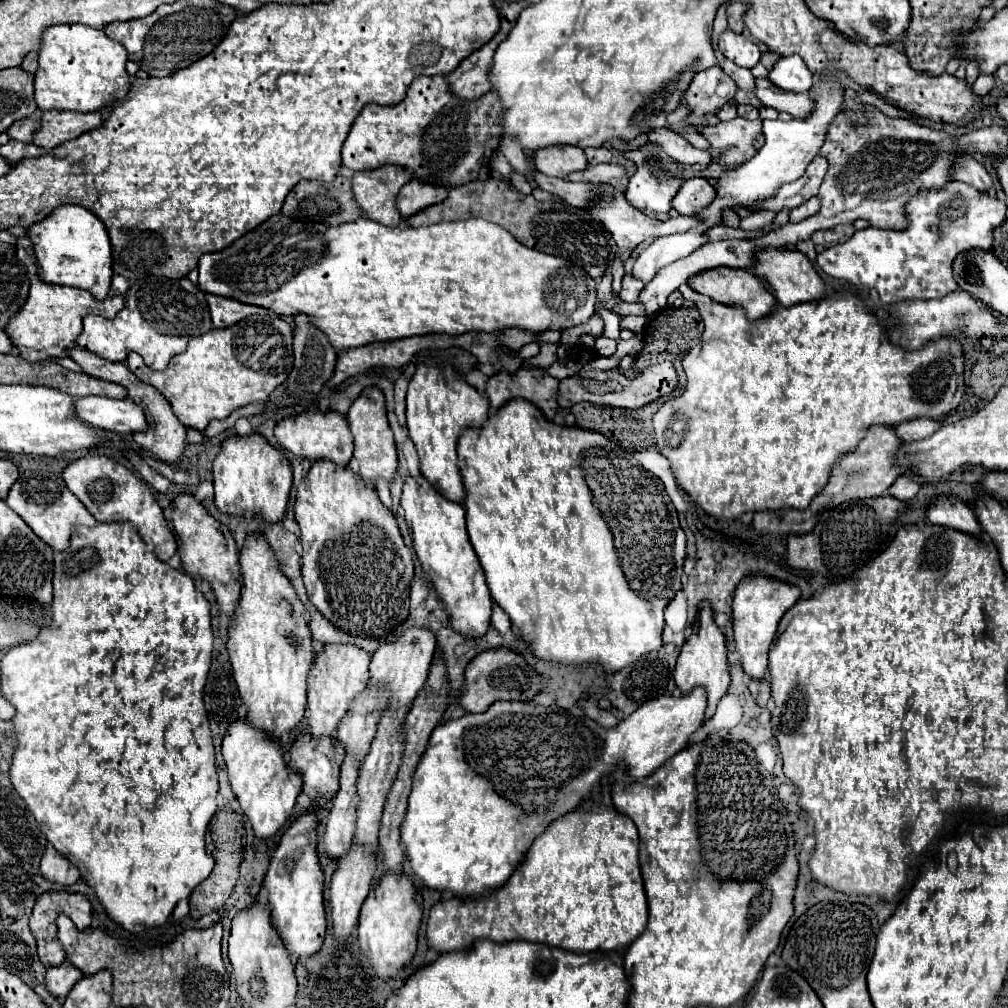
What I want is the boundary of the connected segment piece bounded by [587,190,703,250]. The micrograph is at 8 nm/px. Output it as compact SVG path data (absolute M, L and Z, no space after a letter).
M615 190L613 192L613 202L605 202L601 200L599 204L591 204L587 210L595 212L597 218L609 228L609 232L613 234L613 240L617 242L619 248L625 248L625 250L633 250L637 248L639 244L643 244L645 240L651 240L651 238L657 238L657 236L669 236L669 234L679 234L679 232L687 232L691 228L697 228L703 220L697 218L697 216L677 216L677 218L671 218L667 222L663 220L657 220L653 216L645 216L643 212L637 212L633 206L627 204L627 200L623 198L623 192Z

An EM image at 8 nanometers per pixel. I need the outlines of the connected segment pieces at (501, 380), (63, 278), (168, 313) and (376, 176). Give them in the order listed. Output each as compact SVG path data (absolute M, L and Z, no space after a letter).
M519 370L517 374L499 372L487 380L485 394L491 406L489 412L497 412L513 398L523 398L531 400L531 404L551 420L557 412L557 386L559 380L547 376L543 370Z
M63 204L55 208L45 220L33 224L29 230L33 240L33 250L37 264L41 268L41 280L49 284L75 286L89 290L93 298L103 300L111 288L111 242L105 230L105 224L97 220L91 210L85 210L77 204Z
M147 278L135 282L125 294L125 308L113 318L85 316L83 332L77 336L77 346L105 360L123 362L129 352L137 352L153 370L165 370L175 354L185 352L191 336L199 336L213 328L205 292L193 286L187 278Z
M377 168L373 172L355 172L351 188L363 216L383 226L399 226L401 218L395 208L395 196L403 184L411 180L403 168Z

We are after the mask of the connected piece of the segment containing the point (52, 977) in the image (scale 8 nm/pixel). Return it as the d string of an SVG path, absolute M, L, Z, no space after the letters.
M67 960L57 966L57 968L47 968L47 974L45 974L45 988L57 996L57 1000L65 1000L67 994L71 992L71 988L83 978L83 974L73 966L69 964Z

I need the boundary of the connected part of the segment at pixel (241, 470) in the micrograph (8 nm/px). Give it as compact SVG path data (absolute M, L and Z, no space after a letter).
M259 434L247 438L229 438L221 444L221 452L213 460L215 506L227 516L255 514L265 522L275 524L283 520L289 492L291 492L291 466L289 460L267 444Z

